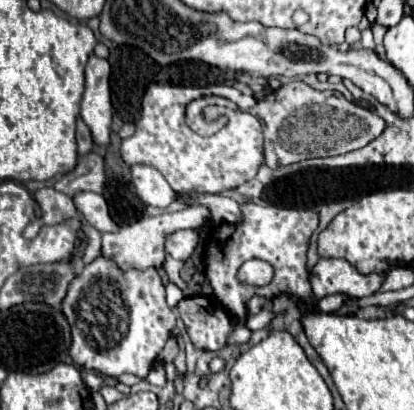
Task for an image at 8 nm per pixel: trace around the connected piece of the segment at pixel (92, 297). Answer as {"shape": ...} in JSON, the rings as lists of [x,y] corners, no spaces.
{"shape":[[[99,255],[91,263],[83,267],[79,275],[69,283],[65,301],[61,303],[61,313],[71,325],[73,343],[69,349],[71,359],[91,371],[99,371],[103,375],[119,377],[121,373],[133,373],[137,377],[145,377],[153,367],[157,353],[163,349],[165,341],[171,337],[177,317],[173,309],[165,301],[165,287],[155,269],[117,269],[109,257]]]}

